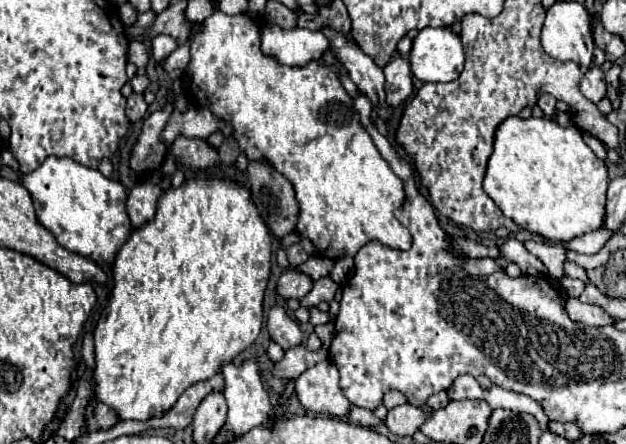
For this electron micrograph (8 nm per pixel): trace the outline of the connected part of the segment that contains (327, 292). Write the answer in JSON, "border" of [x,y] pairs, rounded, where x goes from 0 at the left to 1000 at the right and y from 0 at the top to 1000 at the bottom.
{"border":[[[511,626],[511,631],[505,631],[502,635],[502,649],[479,676],[479,689],[486,689],[489,698],[495,698],[495,694],[502,694],[506,689],[513,678],[519,678],[522,682],[530,678],[534,671],[534,631],[530,626]]]}

